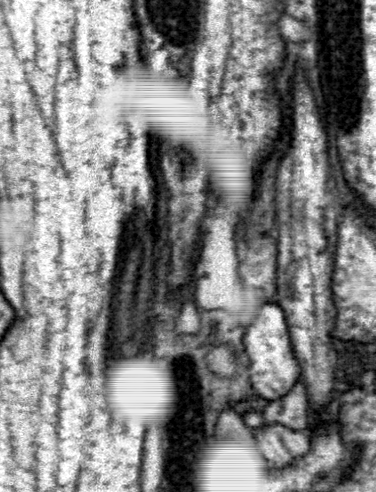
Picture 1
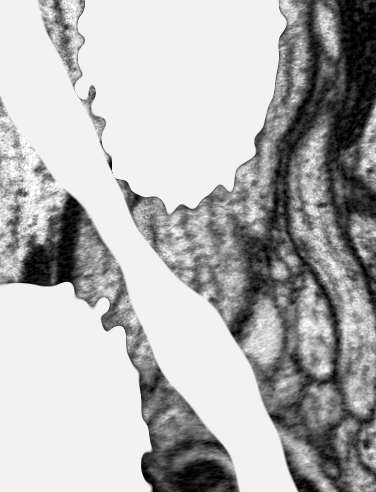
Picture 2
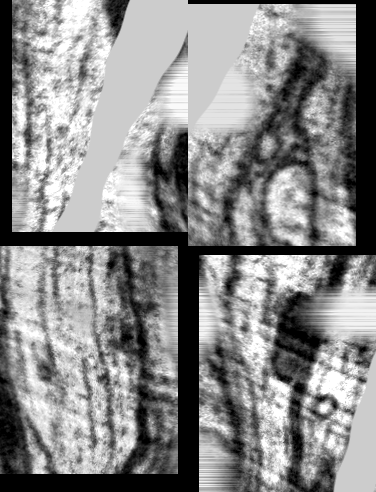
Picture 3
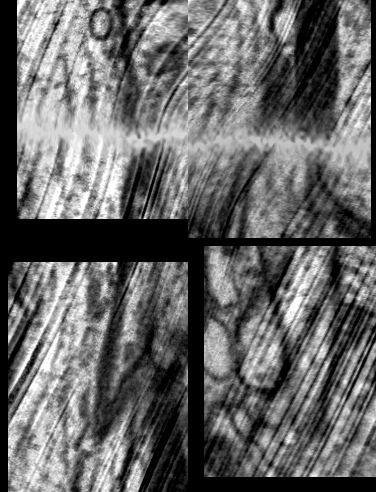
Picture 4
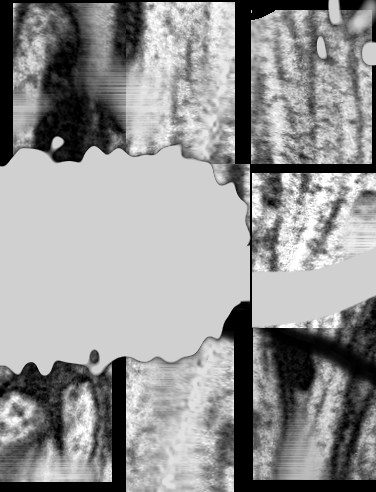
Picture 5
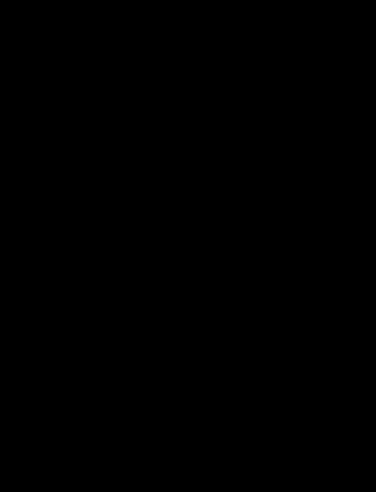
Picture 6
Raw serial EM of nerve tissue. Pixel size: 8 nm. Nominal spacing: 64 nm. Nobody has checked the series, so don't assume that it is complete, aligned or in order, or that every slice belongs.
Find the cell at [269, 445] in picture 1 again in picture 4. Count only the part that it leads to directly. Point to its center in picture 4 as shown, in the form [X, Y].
[282, 447]

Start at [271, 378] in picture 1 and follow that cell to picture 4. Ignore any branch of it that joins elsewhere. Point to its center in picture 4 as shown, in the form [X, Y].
[260, 353]

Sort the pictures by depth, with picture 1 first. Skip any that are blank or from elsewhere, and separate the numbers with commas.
1, 4, 2, 3, 5

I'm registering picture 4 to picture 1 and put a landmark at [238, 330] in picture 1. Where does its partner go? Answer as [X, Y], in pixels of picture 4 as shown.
[225, 315]

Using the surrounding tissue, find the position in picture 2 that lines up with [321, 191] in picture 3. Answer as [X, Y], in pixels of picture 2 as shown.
[347, 310]

